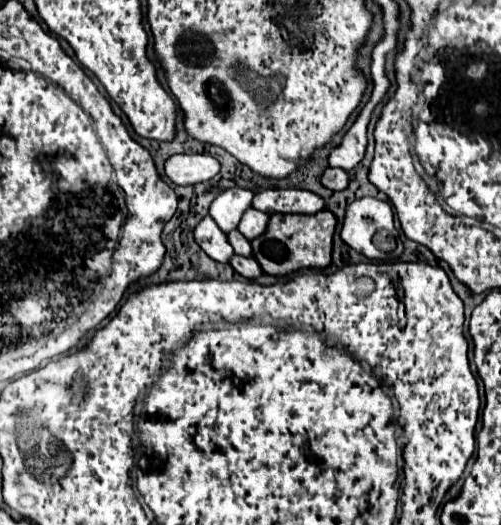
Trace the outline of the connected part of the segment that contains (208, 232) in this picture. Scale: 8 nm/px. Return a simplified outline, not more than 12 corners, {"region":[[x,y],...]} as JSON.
{"region":[[209,215],[195,227],[195,241],[215,261],[235,255]]}

